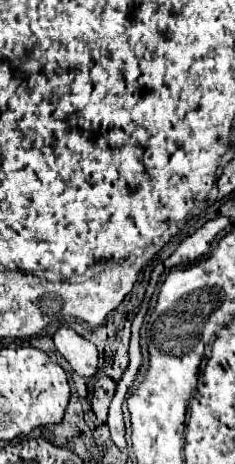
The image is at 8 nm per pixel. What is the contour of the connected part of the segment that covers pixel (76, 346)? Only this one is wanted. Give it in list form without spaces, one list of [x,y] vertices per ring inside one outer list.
[[[58,328],[54,334],[56,350],[66,358],[72,370],[78,376],[94,376],[98,372],[98,352],[96,346],[82,336],[78,336],[72,328]]]

